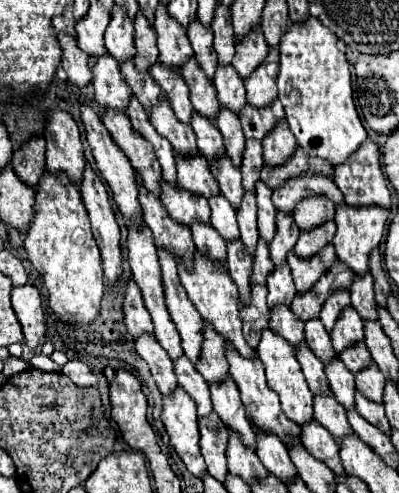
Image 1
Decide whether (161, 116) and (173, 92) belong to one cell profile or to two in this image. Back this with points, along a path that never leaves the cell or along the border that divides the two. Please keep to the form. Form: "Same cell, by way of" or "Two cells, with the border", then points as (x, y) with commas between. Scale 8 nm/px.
Two cells, with the border (162, 98), (168, 101), (172, 112), (181, 123), (185, 125), (191, 124)

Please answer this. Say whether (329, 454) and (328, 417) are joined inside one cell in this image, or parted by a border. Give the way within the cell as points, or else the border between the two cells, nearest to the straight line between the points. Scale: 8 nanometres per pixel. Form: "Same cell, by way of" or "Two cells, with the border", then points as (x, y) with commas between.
Two cells, with the border (314, 420), (323, 425), (331, 433), (333, 439), (340, 444)

